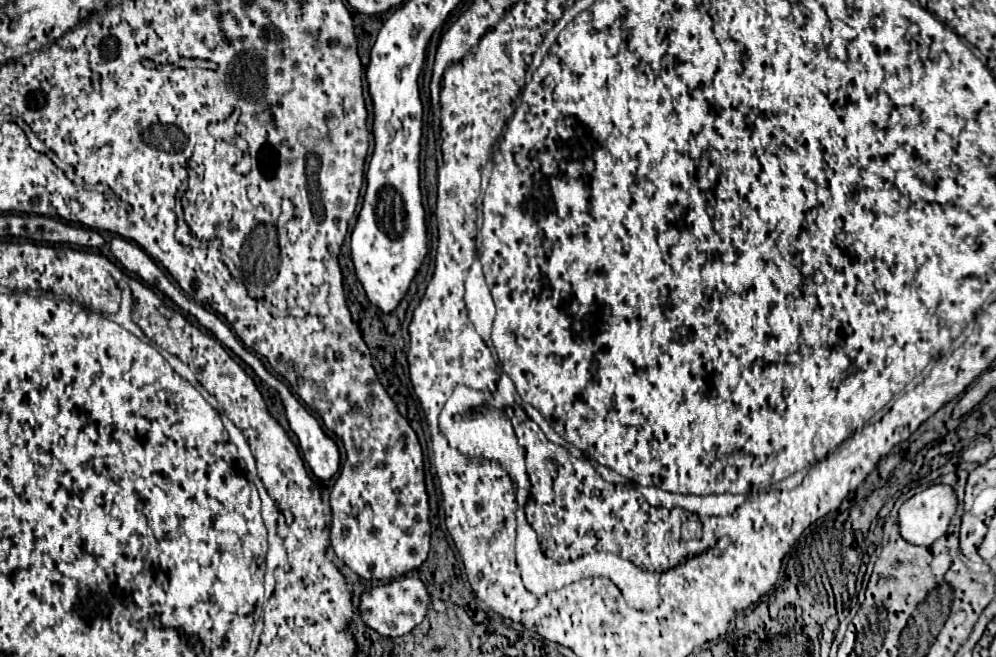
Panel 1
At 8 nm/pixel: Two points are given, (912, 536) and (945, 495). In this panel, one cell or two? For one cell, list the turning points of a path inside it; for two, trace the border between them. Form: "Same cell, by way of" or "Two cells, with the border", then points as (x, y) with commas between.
Same cell, by way of (930, 518)

